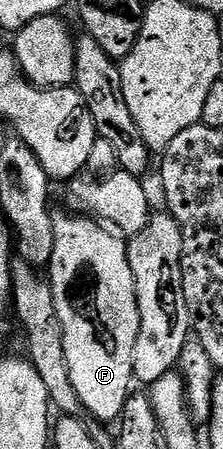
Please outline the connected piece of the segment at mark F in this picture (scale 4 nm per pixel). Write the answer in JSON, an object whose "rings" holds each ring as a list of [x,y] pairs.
{"rings":[[[75,216],[79,217],[55,217],[49,280],[53,299],[57,299],[57,315],[61,315],[61,327],[65,327],[65,359],[69,363],[69,379],[73,379],[73,387],[84,410],[88,414],[92,413],[96,422],[115,423],[133,392],[133,351],[137,347],[137,335],[141,331],[133,267],[129,267],[128,242],[122,236],[116,235],[90,216]]]}

